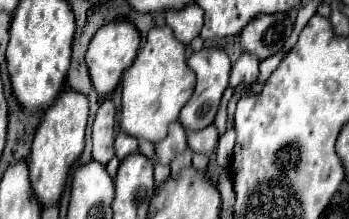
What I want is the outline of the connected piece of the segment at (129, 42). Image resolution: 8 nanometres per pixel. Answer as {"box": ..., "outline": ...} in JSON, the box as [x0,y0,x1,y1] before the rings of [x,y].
{"box":[85,21,141,95],"outline":[[[111,21],[95,33],[95,37],[91,39],[91,45],[87,49],[87,55],[85,55],[85,65],[89,69],[91,83],[99,95],[109,95],[115,91],[115,87],[121,81],[123,71],[135,61],[139,45],[141,45],[139,31],[129,21]]]}

